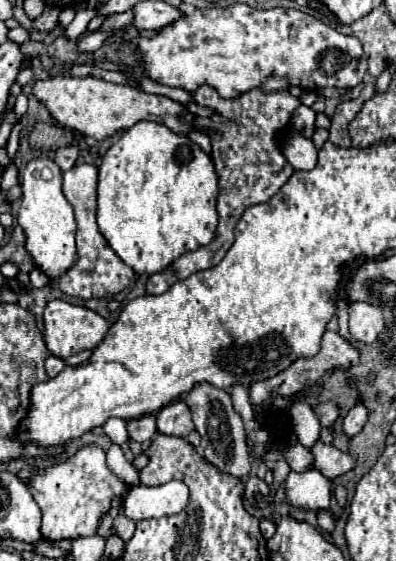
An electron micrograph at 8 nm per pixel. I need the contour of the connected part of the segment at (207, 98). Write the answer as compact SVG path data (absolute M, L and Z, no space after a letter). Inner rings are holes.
M202 84L202 88L192 92L192 98L198 106L214 110L212 116L208 118L194 116L194 120L198 120L198 130L208 134L212 140L212 160L220 176L220 196L218 196L220 222L216 236L208 246L202 246L194 252L184 252L176 260L176 264L172 262L166 270L152 274L146 284L148 294L162 294L174 282L186 280L194 272L216 266L230 250L234 242L234 226L242 218L244 210L254 204L270 200L294 172L294 168L288 164L282 150L278 148L278 132L290 128L292 112L300 104L300 100L290 96L290 92L262 92L260 88L252 88L250 92L244 92L234 100L222 100L222 96L214 92L214 88Z

